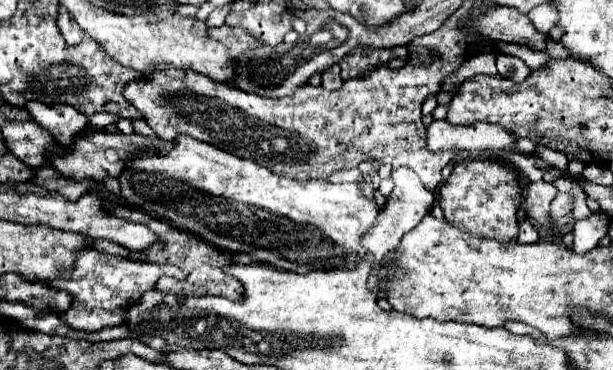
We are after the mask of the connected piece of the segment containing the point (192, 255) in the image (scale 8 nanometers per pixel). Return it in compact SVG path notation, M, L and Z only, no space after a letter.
M180 236L176 240L160 240L160 242L154 242L148 250L144 252L132 252L134 258L148 258L148 260L156 260L156 262L168 262L168 264L176 264L182 272L184 272L184 280L178 280L178 278L172 278L172 276L160 276L158 280L158 290L160 292L172 292L172 294L186 294L186 296L192 296L192 294L214 294L214 296L226 296L230 300L238 300L240 294L242 294L242 286L236 278L228 276L228 274L222 274L220 272L220 266L224 264L230 264L226 260L226 256L218 250L218 248L212 248L208 246L206 242L194 238L194 236Z

